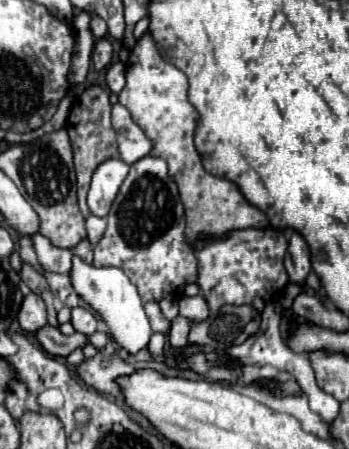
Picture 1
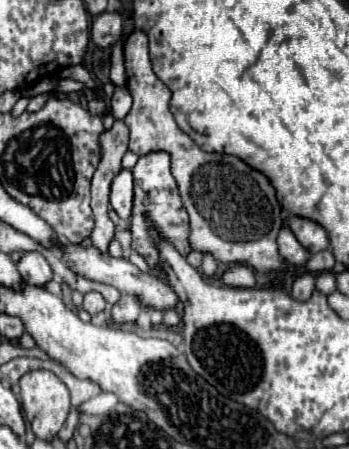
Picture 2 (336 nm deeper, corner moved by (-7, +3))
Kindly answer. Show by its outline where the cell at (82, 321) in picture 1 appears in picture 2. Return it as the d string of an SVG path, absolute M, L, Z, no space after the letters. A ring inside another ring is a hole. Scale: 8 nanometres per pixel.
M89 291L89 293L85 295L85 299L83 299L83 309L85 309L87 313L91 313L91 315L103 311L103 309L105 309L105 299L103 299L103 295L97 293L97 291Z

